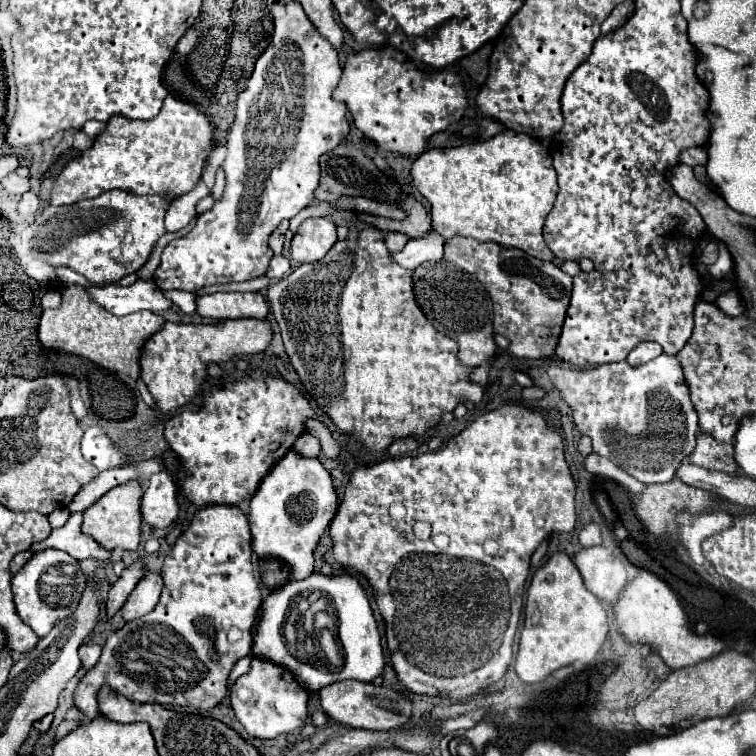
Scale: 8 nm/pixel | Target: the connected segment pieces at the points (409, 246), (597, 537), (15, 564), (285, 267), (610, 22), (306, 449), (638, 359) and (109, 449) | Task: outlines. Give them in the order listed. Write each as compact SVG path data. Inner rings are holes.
M432 231L426 239L410 239L400 253L392 253L394 261L406 269L416 269L428 261L440 261L444 253L444 239Z
M588 523L580 529L580 545L582 547L602 545L602 535L600 535L600 525L598 523Z
M22 551L22 553L18 553L18 555L12 559L12 563L10 563L10 571L16 573L18 569L22 569L22 567L32 559L32 555L34 555L34 551Z
M274 255L272 261L270 261L270 267L268 267L268 277L272 281L278 281L282 277L286 277L290 273L290 261L284 257L284 255Z
M626 1L626 3L618 5L618 7L614 9L614 13L602 23L602 35L610 33L610 31L616 31L618 27L622 27L624 21L626 21L626 17L630 17L632 11L634 11L634 3L632 3L632 1Z
M304 433L296 443L294 443L294 447L292 447L300 457L318 457L320 455L320 441L314 437L314 435L310 435L310 433Z
M642 341L640 345L636 345L630 355L628 355L628 363L630 365L642 365L642 363L648 363L652 359L656 359L658 355L662 355L662 347L658 343L652 343L652 341Z
M98 425L86 429L82 437L82 455L98 469L114 469L128 461L128 455Z

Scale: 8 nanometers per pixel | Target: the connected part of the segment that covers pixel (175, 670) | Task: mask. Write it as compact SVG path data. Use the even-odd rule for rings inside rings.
M212 505L200 509L194 515L190 527L178 537L172 551L164 559L162 579L164 589L154 611L146 617L126 623L120 631L112 633L102 647L100 661L74 689L74 707L78 707L88 719L94 719L100 713L96 693L102 685L110 685L116 693L128 697L134 703L160 703L164 707L188 705L196 709L214 709L228 695L228 675L234 663L250 653L252 627L262 603L262 591L252 567L250 525L240 507ZM230 627L238 627L242 631L242 637L234 643L226 639Z

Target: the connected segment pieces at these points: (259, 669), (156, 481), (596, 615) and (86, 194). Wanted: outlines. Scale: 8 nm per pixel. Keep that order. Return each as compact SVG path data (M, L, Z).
M258 657L252 659L250 673L242 675L232 685L230 697L238 721L244 725L248 735L256 739L272 739L292 733L300 729L308 717L308 691L302 689L286 669Z
M160 471L152 475L140 503L142 521L156 529L164 529L174 523L174 519L178 517L178 509L178 493L172 473Z
M554 553L534 573L526 601L526 617L516 655L516 673L524 683L544 681L552 671L572 663L590 665L594 661L608 635L606 609L586 589L578 567L566 553Z
M172 95L166 97L164 107L154 121L126 121L124 117L114 117L90 149L66 163L54 181L50 205L70 205L82 199L92 199L114 187L138 195L162 193L172 199L180 197L200 181L204 161L214 149L212 131L214 129L204 113Z

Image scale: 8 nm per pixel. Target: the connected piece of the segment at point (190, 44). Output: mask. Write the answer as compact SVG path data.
M190 27L190 31L186 31L186 33L180 37L180 41L178 41L178 45L176 45L176 51L182 53L182 55L192 53L192 49L194 49L194 45L196 45L196 39L198 39L198 31L196 31L194 27Z

